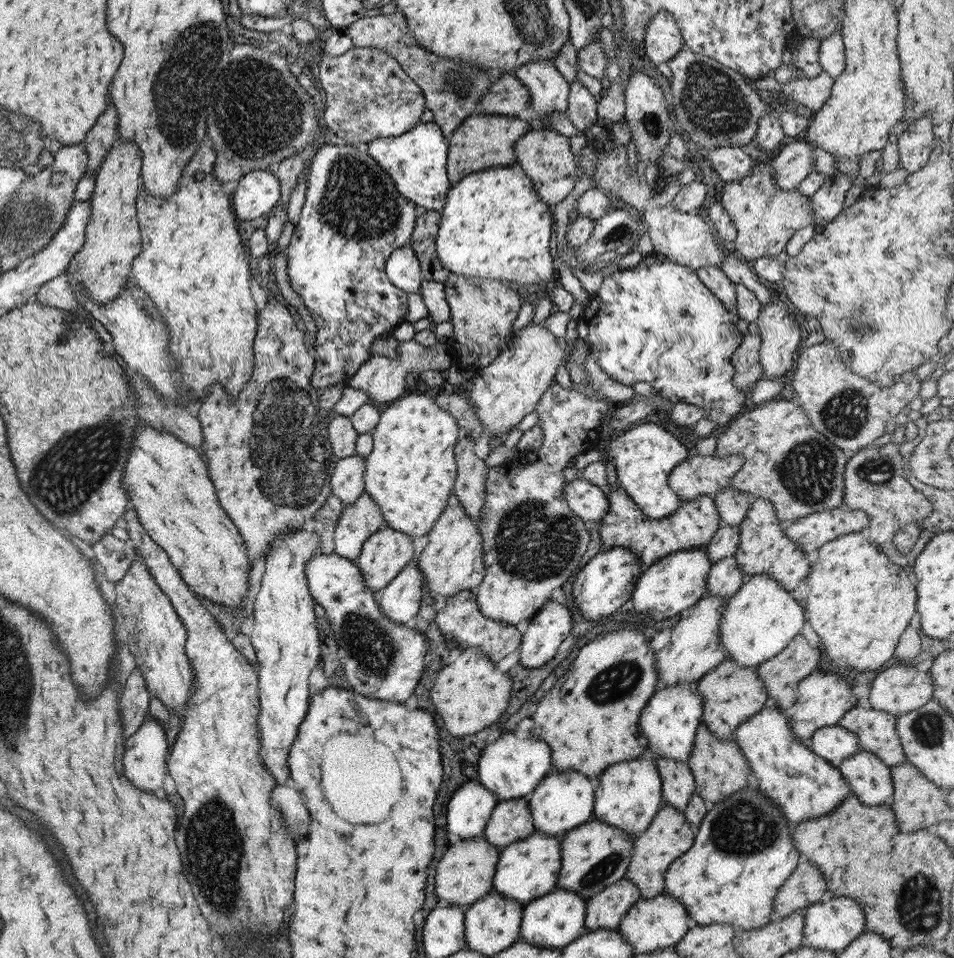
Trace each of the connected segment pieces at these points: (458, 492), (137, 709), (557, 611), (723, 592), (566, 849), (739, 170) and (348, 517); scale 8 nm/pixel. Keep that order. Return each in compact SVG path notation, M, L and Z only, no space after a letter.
M467 437L461 438L455 444L453 460L455 460L456 477L452 493L465 509L467 516L475 521L479 516L479 509L484 504L483 487L488 467L481 458L475 456L473 444L474 440Z
M135 667L129 674L119 699L123 720L123 738L131 736L146 719L150 692L147 690L141 671Z
M547 601L530 619L527 629L521 633L518 665L537 668L549 662L561 641L571 632L573 618L564 604Z
M733 556L718 560L709 566L709 573L705 579L706 592L703 596L715 595L729 598L744 584L745 580Z
M595 818L568 830L560 839L561 868L555 888L575 891L587 900L604 886L617 882L629 866L634 839L634 835Z
M717 147L710 149L707 158L713 170L723 182L742 179L753 166L751 158L740 147Z
M361 494L351 506L344 506L336 522L333 553L354 562L360 553L364 540L381 529L384 520L371 496Z

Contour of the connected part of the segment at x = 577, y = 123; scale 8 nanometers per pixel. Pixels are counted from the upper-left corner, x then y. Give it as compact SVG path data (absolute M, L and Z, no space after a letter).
M578 79L568 84L568 88L566 115L573 126L583 132L597 120L595 100Z

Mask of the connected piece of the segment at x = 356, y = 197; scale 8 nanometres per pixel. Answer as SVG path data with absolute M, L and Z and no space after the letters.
M333 144L321 146L313 155L309 172L304 179L306 181L304 203L299 218L297 218L297 223L293 226L290 241L284 248L284 255L286 256L286 271L291 288L308 308L317 327L314 348L309 348L309 352L314 356L314 369L312 370L310 383L315 390L325 390L325 388L334 384L347 383L347 380L353 376L359 365L371 358L369 346L371 346L373 340L380 338L383 334L391 334L392 330L403 321L406 315L406 310L408 310L406 292L391 284L385 274L384 264L391 252L405 244L410 237L416 220L415 205L397 192L390 176L358 145L355 147L347 144L344 146L333 146Z

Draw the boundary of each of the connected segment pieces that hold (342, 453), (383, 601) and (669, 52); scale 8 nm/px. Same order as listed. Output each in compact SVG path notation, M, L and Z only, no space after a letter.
M329 416L326 432L331 452L337 459L355 455L355 440L359 435L353 430L348 417Z
M411 559L387 586L374 593L374 597L385 616L394 623L405 624L417 614L423 584L423 575Z
M661 9L658 11L651 16L644 37L644 52L655 66L669 60L685 46L673 18Z

